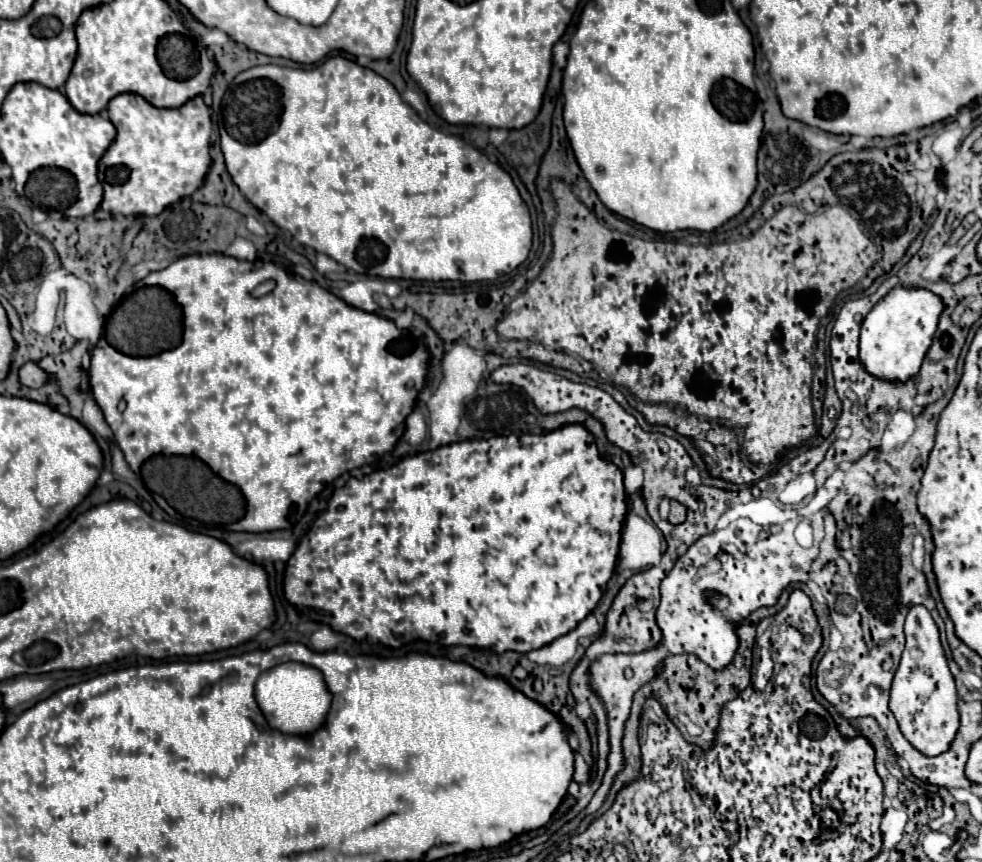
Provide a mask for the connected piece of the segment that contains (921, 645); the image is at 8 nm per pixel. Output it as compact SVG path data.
M912 606L906 616L906 650L894 674L890 692L890 710L898 720L904 738L922 754L938 756L950 750L952 740L960 726L956 710L956 686L950 674L944 650L938 638L938 626L924 606Z

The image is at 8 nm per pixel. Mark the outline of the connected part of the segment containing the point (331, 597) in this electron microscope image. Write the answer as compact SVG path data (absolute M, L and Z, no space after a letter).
M562 426L558 430L552 430L552 432L546 432L546 434L510 434L510 436L498 436L498 438L490 438L488 440L462 440L462 442L454 442L450 446L442 446L438 450L428 450L428 452L422 452L422 454L416 454L416 456L410 456L410 458L404 458L400 460L398 464L394 464L390 470L378 470L370 476L364 476L364 478L350 478L340 490L336 490L328 502L328 510L316 520L314 524L314 530L310 530L298 544L296 552L292 554L292 558L288 560L288 566L286 566L286 576L284 576L284 594L288 598L288 602L292 602L298 610L310 614L314 620L322 622L322 624L328 624L332 626L334 630L342 632L342 634L348 634L352 636L354 640L368 640L368 642L380 642L380 644L386 644L386 646L392 646L392 648L398 648L406 642L412 642L412 640L430 640L430 642L440 642L440 644L446 644L448 646L455 646L459 644L468 644L468 646L480 646L480 648L490 648L490 650L496 650L498 654L502 652L520 652L520 654L526 654L530 650L536 650L536 648L542 648L544 644L550 644L552 640L568 634L570 630L574 630L598 604L600 596L604 594L606 590L606 584L616 568L616 562L618 562L618 550L620 550L620 538L622 538L622 524L626 520L626 514L628 514L628 504L626 504L626 492L624 492L624 474L618 466L614 466L614 462L602 458L598 454L598 448L596 448L596 442L594 442L594 436L584 428L584 426Z

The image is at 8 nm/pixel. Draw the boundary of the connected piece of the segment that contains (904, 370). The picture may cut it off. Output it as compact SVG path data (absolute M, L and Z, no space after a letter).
M894 288L870 310L860 326L858 358L864 370L888 382L906 382L914 378L920 372L922 360L932 344L942 308L942 300L924 288Z

